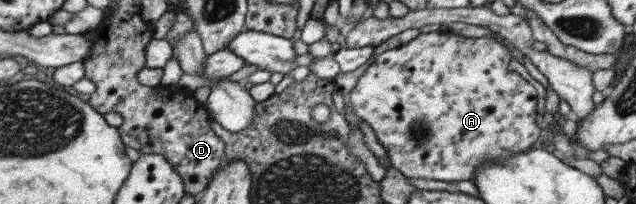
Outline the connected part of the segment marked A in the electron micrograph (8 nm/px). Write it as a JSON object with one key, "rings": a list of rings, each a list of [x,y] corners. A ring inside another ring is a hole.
{"rings":[[[437,31],[419,33],[415,38],[398,47],[388,49],[378,54],[359,78],[349,92],[349,102],[352,112],[374,132],[379,144],[386,148],[386,156],[390,166],[397,169],[405,178],[424,178],[425,180],[438,180],[453,182],[471,180],[475,169],[487,159],[498,161],[501,157],[510,157],[531,148],[539,136],[539,128],[535,123],[537,113],[537,92],[515,72],[507,70],[511,55],[503,45],[491,37],[461,38],[456,34],[437,34]]]}

